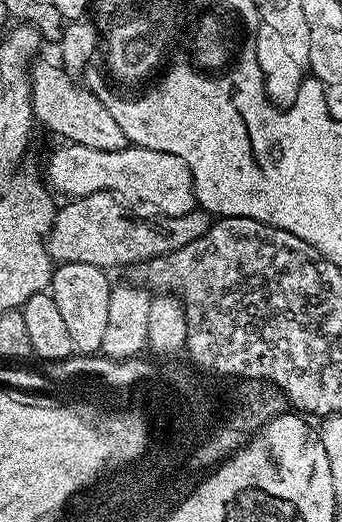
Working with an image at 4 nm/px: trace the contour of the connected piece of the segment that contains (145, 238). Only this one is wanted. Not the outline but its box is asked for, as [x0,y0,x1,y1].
[47,193,213,271]

